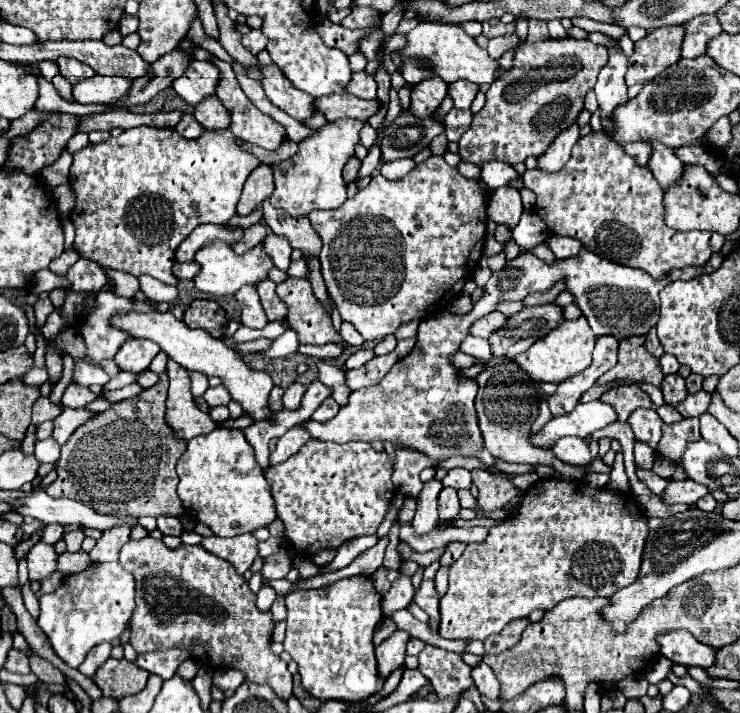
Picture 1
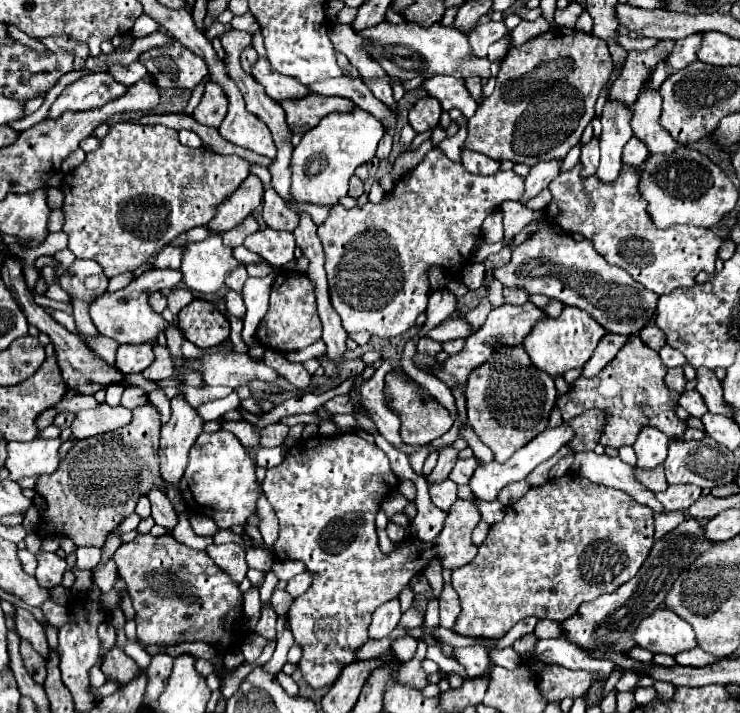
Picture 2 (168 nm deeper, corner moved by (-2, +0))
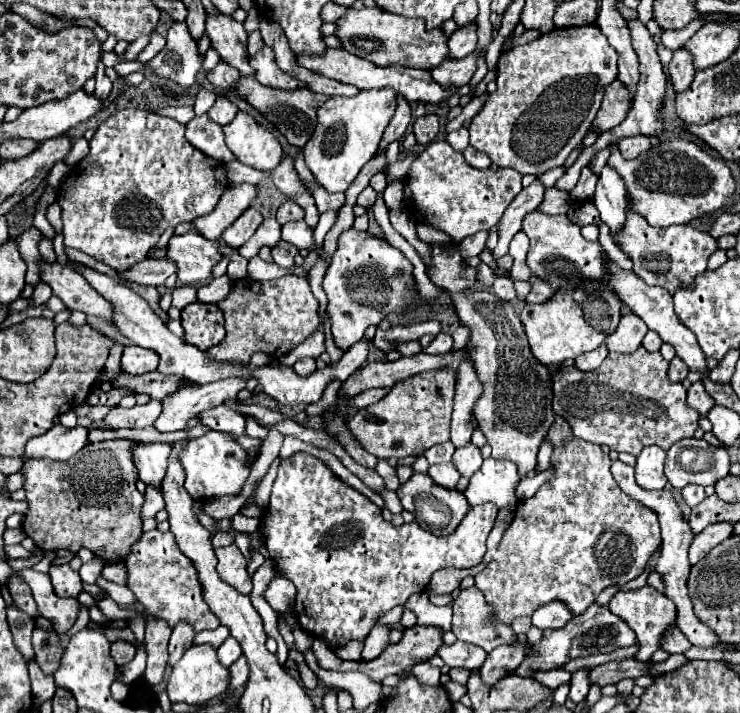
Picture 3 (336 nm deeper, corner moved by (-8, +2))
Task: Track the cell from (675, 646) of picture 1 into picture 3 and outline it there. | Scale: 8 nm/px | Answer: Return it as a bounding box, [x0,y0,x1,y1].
[609,586,677,660]

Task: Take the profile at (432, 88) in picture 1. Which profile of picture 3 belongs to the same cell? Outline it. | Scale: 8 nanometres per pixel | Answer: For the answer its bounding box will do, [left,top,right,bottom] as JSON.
[413,114,439,144]

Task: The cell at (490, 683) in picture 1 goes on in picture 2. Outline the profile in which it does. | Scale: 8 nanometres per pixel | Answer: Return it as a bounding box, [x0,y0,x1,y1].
[453,646,489,678]

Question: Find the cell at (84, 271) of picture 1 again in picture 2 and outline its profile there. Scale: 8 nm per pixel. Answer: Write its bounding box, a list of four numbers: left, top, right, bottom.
[59,260,107,338]

